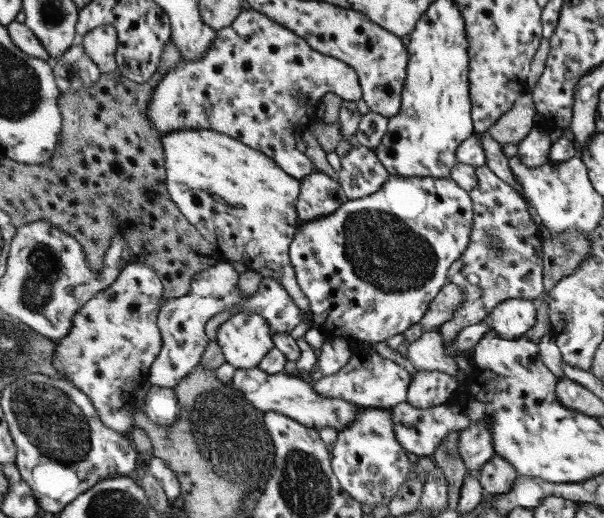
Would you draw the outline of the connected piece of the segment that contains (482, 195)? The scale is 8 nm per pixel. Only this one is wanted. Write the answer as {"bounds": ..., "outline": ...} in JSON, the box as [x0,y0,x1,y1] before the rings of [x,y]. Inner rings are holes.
{"bounds":[439,165,544,345],"outline":[[[486,165],[476,167],[478,185],[470,191],[473,221],[465,252],[451,266],[447,278],[468,296],[467,305],[457,308],[453,318],[439,328],[444,345],[455,341],[464,329],[482,320],[502,302],[514,299],[536,301],[544,294],[543,237],[528,213],[527,201]]]}

